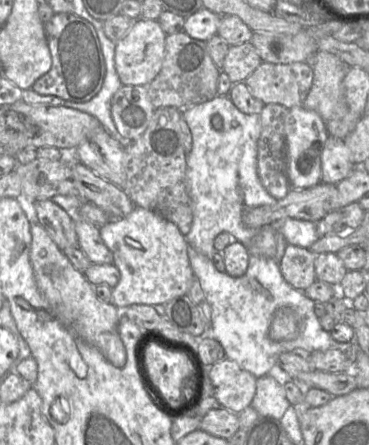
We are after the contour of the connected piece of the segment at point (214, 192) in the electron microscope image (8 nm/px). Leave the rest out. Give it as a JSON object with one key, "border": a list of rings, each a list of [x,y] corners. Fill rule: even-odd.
{"border":[[[219,95],[179,110],[192,136],[192,148],[186,155],[186,188],[193,214],[191,229],[185,236],[187,254],[193,274],[210,306],[209,331],[211,337],[221,344],[227,359],[257,378],[251,407],[259,416],[280,420],[291,405],[286,398],[282,378],[276,375],[279,356],[294,350],[313,352],[334,349],[344,353],[352,343],[339,343],[331,337],[330,332],[322,329],[313,311],[314,301],[304,291],[292,288],[284,280],[273,258],[250,255],[247,270],[240,277],[231,277],[215,268],[211,258],[216,252],[216,236],[227,232],[233,240],[248,247],[260,228],[250,228],[242,223],[243,209],[277,202],[264,189],[257,174],[260,117],[258,114],[242,113],[228,96]],[[281,307],[291,308],[297,316],[299,334],[293,340],[273,341],[268,337],[274,313]]]}

